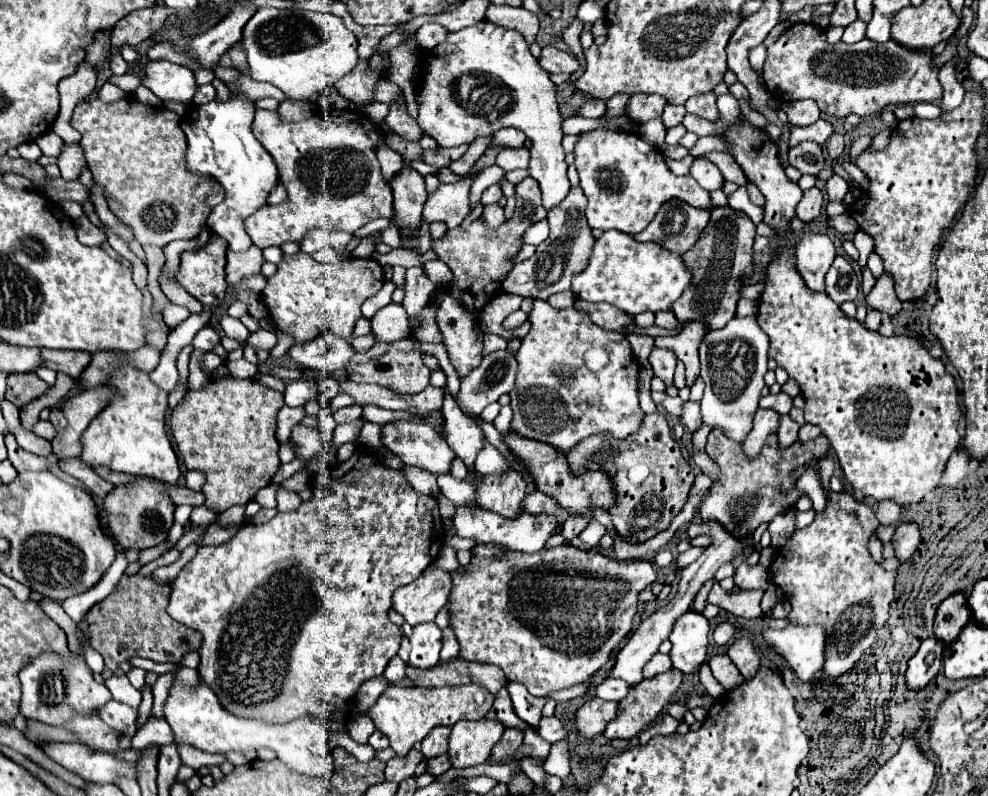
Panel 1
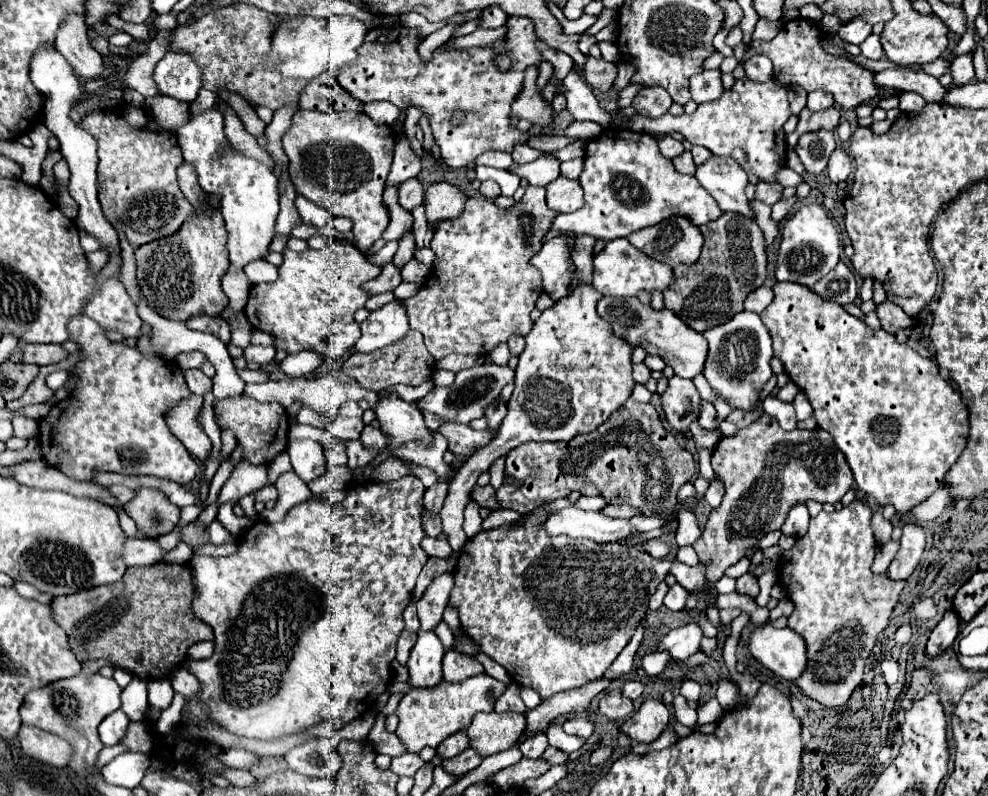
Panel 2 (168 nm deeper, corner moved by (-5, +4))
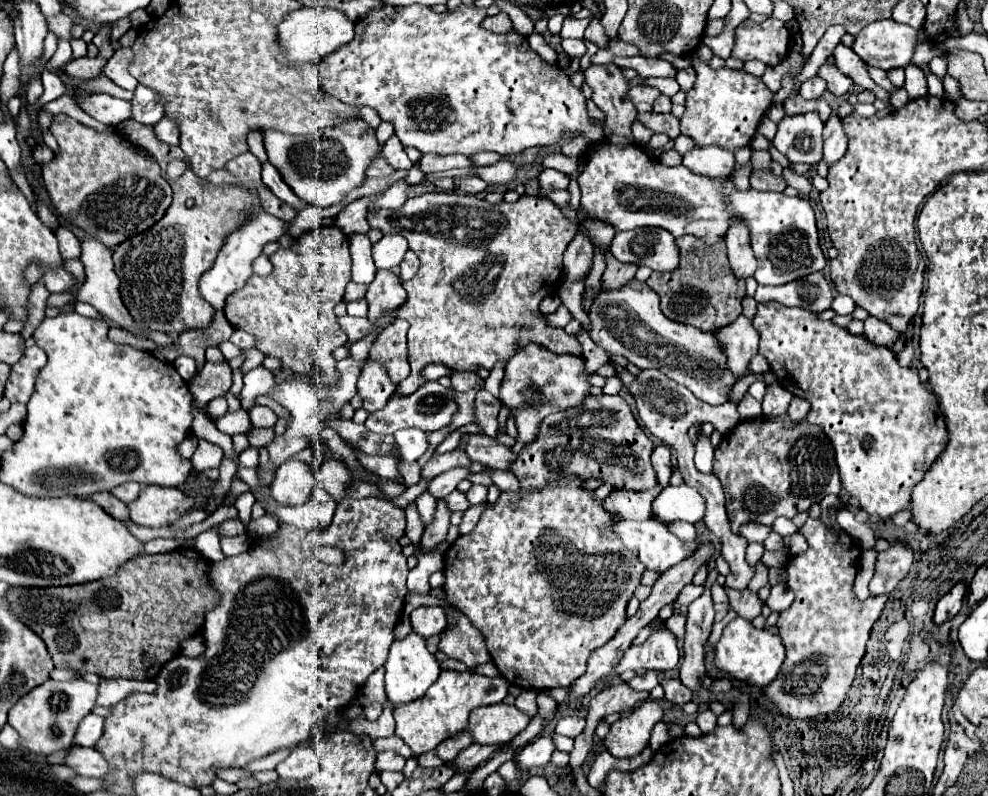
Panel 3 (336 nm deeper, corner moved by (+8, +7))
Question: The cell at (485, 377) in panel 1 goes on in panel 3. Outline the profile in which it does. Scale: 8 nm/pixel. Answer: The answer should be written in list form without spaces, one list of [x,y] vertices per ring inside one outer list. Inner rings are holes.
[[[426,381],[418,391],[410,395],[394,395],[386,403],[386,409],[380,409],[378,413],[372,413],[366,419],[366,427],[378,435],[392,435],[408,427],[416,427],[422,431],[438,431],[446,427],[458,413],[458,403],[454,399],[454,393],[456,393],[454,387],[444,387],[438,381]]]

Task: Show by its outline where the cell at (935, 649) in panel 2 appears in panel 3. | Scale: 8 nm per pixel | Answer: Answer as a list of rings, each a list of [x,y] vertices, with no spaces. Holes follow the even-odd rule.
[[[966,583],[954,585],[952,591],[946,593],[936,605],[936,611],[934,611],[934,617],[932,617],[934,625],[942,625],[942,623],[950,621],[960,611],[960,607],[964,603],[964,595],[966,595]]]

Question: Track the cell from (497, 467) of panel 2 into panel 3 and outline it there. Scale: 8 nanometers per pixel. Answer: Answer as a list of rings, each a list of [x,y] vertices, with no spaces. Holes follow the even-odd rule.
[[[472,485],[472,487],[466,491],[466,497],[468,497],[470,505],[486,501],[486,495],[488,495],[488,487],[484,487],[484,485]]]

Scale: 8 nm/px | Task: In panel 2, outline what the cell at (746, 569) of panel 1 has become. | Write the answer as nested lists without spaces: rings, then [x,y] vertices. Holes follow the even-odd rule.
[[[745,574],[737,580],[737,592],[739,594],[745,594],[745,596],[751,596],[751,598],[757,598],[759,594],[759,584],[757,584],[757,578],[753,574]]]

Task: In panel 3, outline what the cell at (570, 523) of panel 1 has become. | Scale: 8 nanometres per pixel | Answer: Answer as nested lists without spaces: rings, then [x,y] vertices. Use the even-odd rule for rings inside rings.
[[[662,485],[648,491],[612,491],[602,507],[616,519],[650,519],[650,503],[660,491]]]

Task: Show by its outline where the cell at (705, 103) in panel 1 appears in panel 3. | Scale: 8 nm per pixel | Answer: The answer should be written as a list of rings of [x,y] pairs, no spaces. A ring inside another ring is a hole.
[[[686,67],[686,69],[678,71],[676,81],[678,81],[680,89],[682,89],[684,93],[688,93],[688,91],[690,91],[690,87],[694,85],[694,81],[696,81],[696,71],[694,71],[694,67]]]

